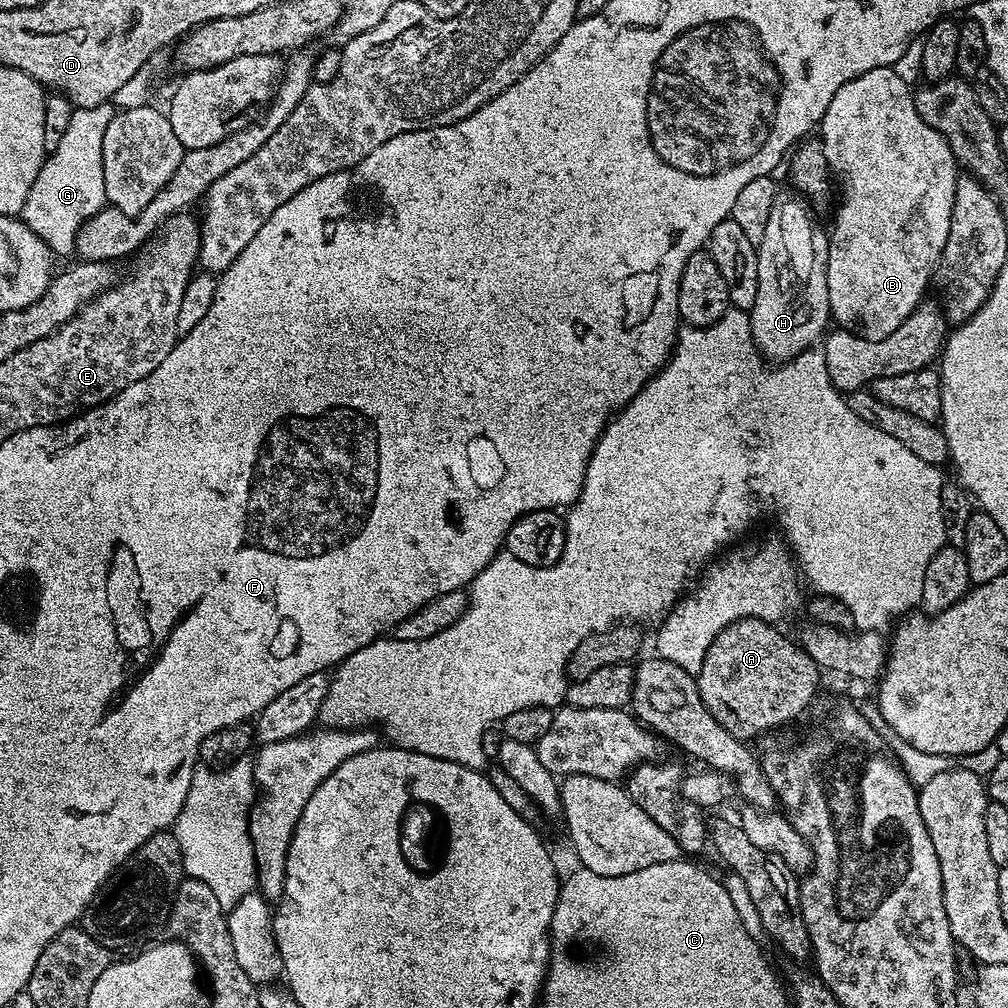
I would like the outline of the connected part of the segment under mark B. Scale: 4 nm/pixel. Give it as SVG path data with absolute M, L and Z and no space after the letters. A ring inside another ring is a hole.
M895 67L891 68L875 68L866 74L862 74L858 78L854 78L850 82L846 82L842 86L842 90L838 90L838 94L834 94L833 100L830 101L830 106L826 106L826 114L820 119L818 125L818 139L824 145L824 153L826 154L826 162L828 163L829 173L834 177L835 183L838 185L838 196L840 192L840 209L836 212L836 221L832 224L832 237L827 237L826 247L828 250L828 265L826 266L826 290L830 294L830 310L832 311L831 319L836 320L841 329L845 332L853 332L856 336L861 336L867 340L881 340L882 338L890 338L890 334L894 334L894 330L898 330L898 326L902 326L902 322L906 322L906 318L910 318L910 314L920 307L925 299L924 291L928 288L928 283L933 283L934 273L937 271L940 255L944 253L946 246L946 238L950 238L950 214L954 210L954 190L956 189L956 177L958 175L958 165L954 154L950 150L950 146L946 142L946 138L942 134L938 134L938 130L934 130L934 126L926 126L926 122L922 122L922 114L918 114L916 109L916 98L913 89L908 89L908 84L902 77L896 73Z

